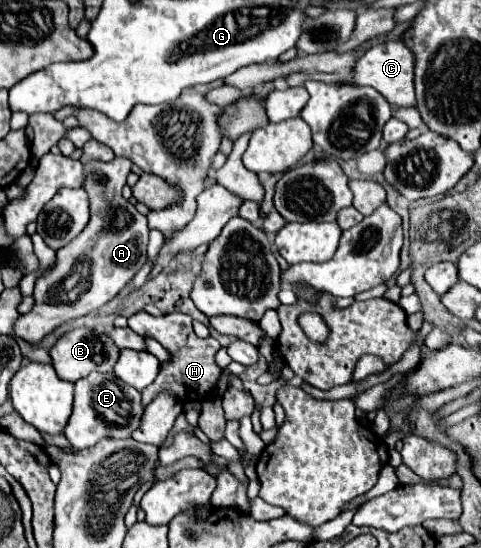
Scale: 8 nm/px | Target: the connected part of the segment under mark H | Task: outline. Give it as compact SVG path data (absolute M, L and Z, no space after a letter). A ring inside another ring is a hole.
M140 311L140 313L136 313L128 319L128 327L132 331L136 331L138 335L156 339L174 357L172 363L166 369L160 371L156 381L142 391L142 403L144 405L148 405L150 399L154 399L156 393L160 393L164 389L170 389L174 395L178 395L178 391L184 391L186 397L196 393L196 399L204 399L208 393L212 393L216 381L220 379L220 367L214 361L214 355L218 353L220 343L214 337L198 339L192 331L192 317L190 315L168 313L168 315L162 315L162 317L154 317L154 315L148 315L146 311Z

